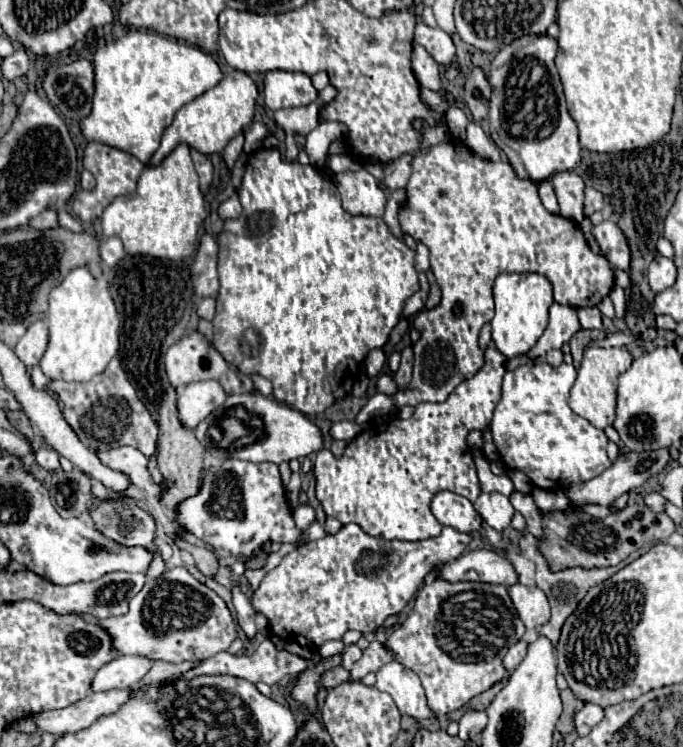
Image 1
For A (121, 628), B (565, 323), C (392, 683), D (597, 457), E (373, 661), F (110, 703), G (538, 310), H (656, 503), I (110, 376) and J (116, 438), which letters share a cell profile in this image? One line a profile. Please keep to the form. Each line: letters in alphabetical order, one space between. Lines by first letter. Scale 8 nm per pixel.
A
B
C
D
E
F
G
H
I J

